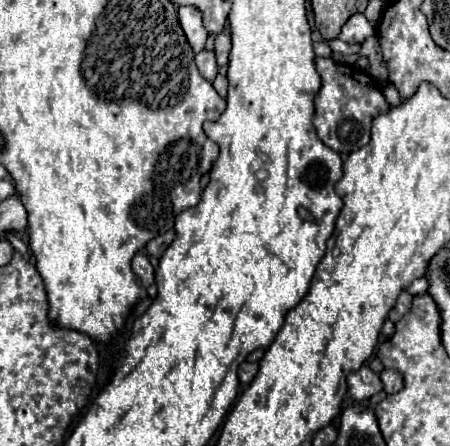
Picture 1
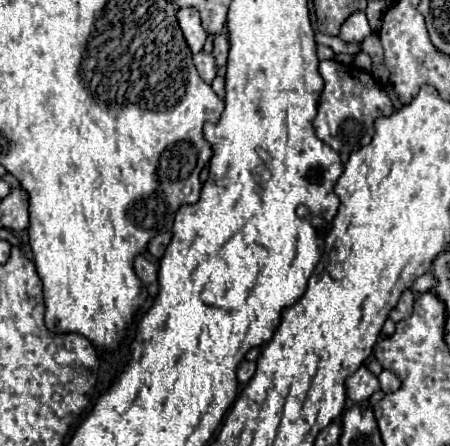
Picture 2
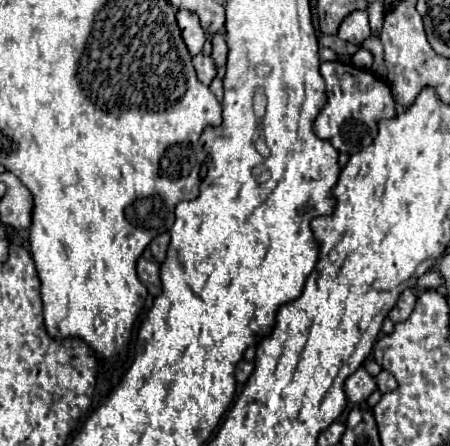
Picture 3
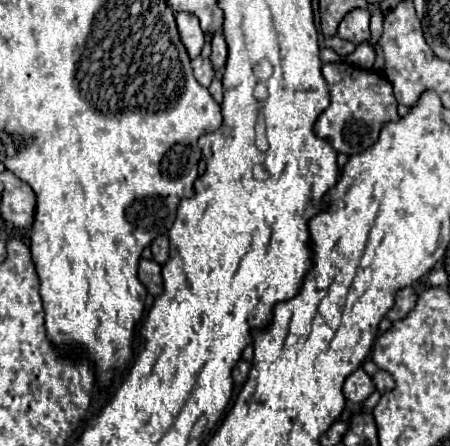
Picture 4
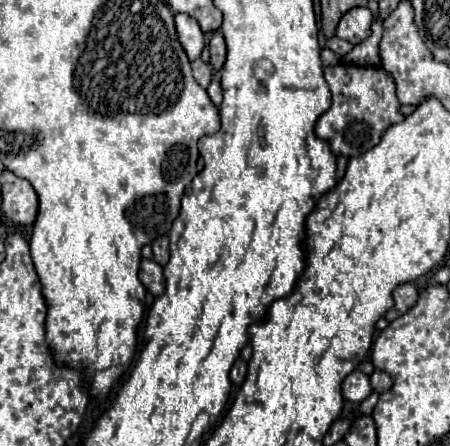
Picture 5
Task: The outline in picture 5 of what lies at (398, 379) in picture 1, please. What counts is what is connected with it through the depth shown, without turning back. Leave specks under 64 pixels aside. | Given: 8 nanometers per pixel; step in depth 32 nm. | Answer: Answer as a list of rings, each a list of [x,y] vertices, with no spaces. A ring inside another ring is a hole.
[[[374,370],[374,372],[370,374],[370,384],[372,384],[374,392],[382,394],[382,392],[386,392],[388,388],[392,388],[392,378],[390,378],[386,372],[382,372],[382,370]]]

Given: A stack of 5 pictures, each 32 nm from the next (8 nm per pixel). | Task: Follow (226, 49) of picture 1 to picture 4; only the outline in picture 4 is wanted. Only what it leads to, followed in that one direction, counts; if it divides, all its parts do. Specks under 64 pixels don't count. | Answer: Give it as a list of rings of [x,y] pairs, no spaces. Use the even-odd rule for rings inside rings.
[[[216,32],[212,36],[212,56],[210,56],[210,62],[214,66],[214,70],[220,70],[224,64],[226,64],[226,42],[224,42],[224,36],[222,32]]]

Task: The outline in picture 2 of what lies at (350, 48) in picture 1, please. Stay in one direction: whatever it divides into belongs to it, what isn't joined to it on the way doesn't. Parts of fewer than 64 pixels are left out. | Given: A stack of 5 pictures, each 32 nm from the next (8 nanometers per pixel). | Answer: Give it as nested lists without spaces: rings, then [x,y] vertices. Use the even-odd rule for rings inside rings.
[[[318,34],[318,42],[330,46],[336,54],[358,54],[358,52],[360,52],[360,44],[348,44],[348,42],[344,42],[344,40],[340,40],[338,36]]]

